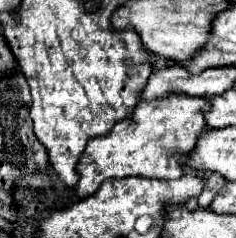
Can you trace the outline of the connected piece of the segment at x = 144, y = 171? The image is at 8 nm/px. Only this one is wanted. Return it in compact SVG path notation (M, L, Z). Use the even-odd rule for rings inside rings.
M168 97L166 101L140 101L134 107L132 115L126 117L124 121L118 121L108 135L94 137L88 141L76 165L80 181L74 187L74 195L78 199L86 199L92 193L96 193L106 179L122 179L130 175L150 179L180 179L184 173L178 157L182 157L182 153L188 153L196 145L198 133L206 127L206 123L202 121L202 113L206 113L206 101L202 101L202 97Z

